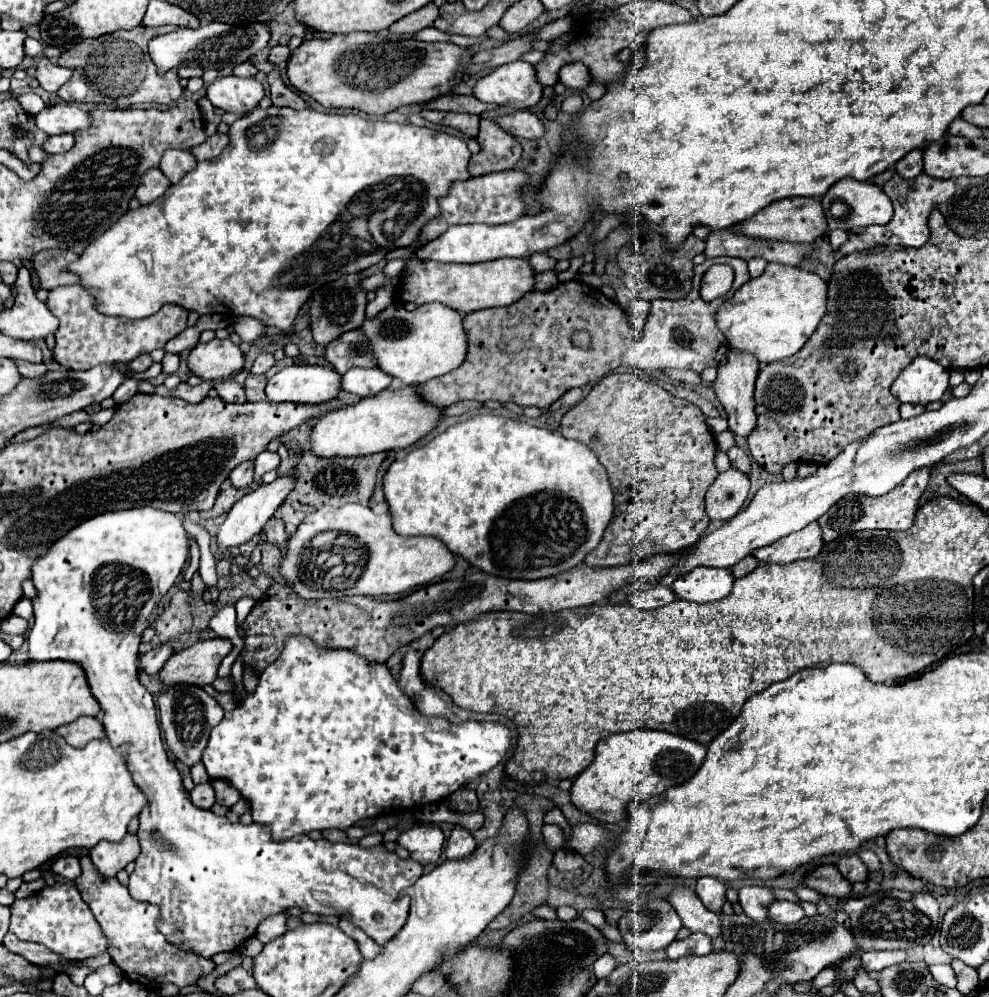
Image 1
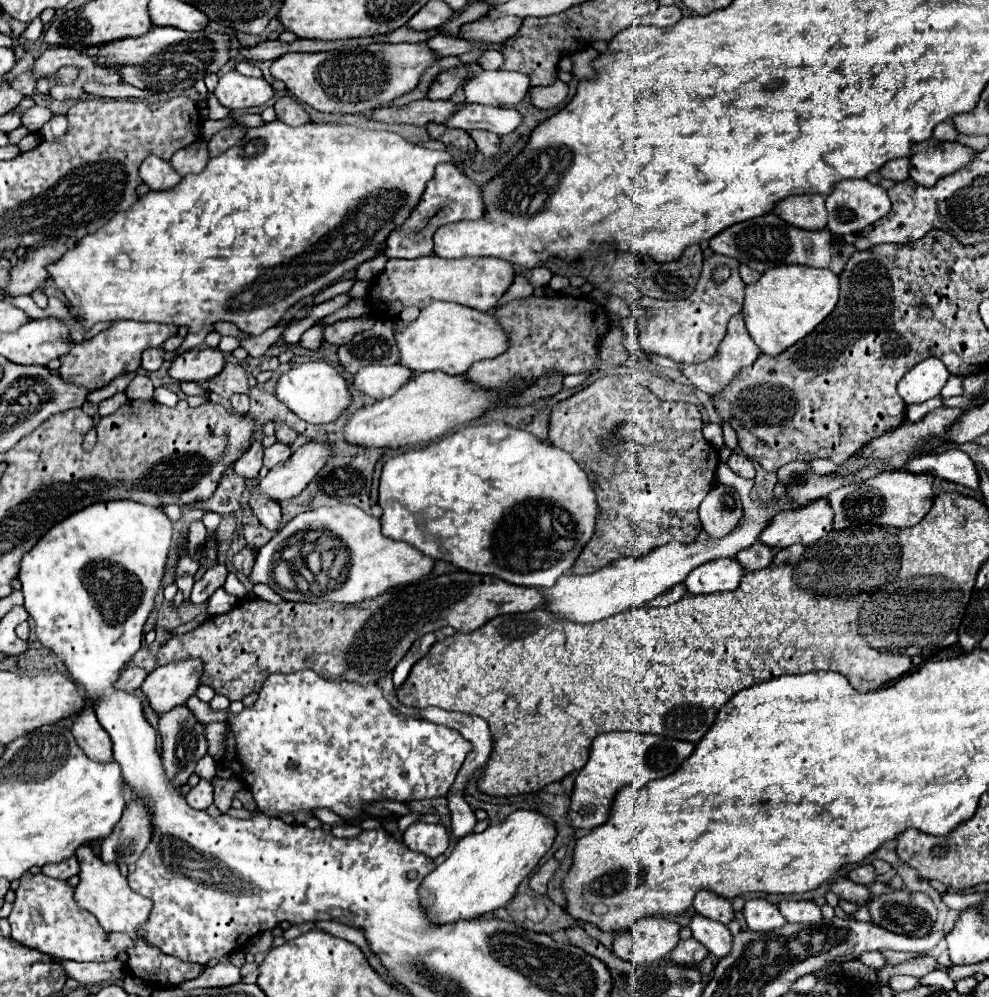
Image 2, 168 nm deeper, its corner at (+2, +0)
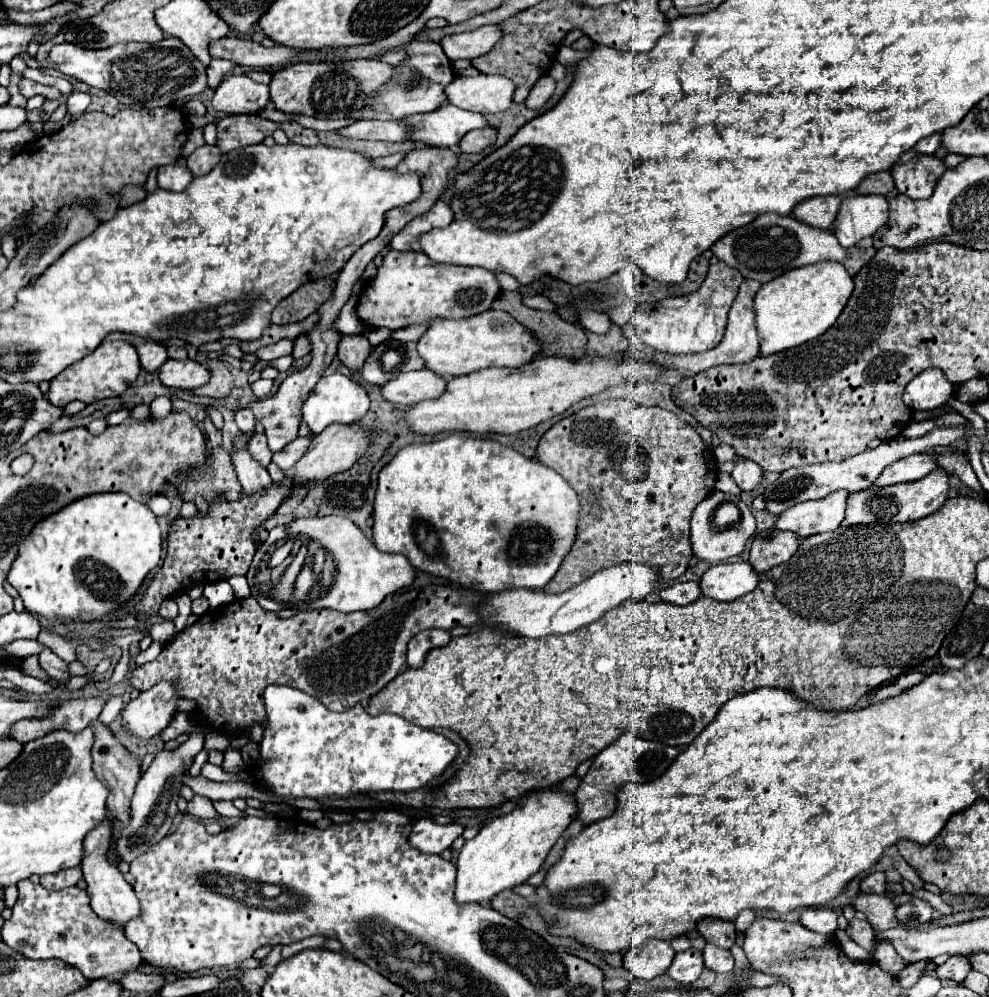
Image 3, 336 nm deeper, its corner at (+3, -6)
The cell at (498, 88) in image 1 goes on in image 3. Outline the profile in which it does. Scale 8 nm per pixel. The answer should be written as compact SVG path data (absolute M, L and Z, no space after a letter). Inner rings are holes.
M477 74L471 78L457 76L445 88L447 100L453 106L481 114L495 114L507 110L513 104L513 92L515 86L509 78L489 74Z

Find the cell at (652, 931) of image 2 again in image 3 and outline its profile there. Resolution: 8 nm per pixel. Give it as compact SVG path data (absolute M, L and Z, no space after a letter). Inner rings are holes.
M649 938L643 946L631 948L625 954L625 966L629 972L637 978L651 980L663 972L667 972L671 960L675 956L675 950L669 942L659 938Z

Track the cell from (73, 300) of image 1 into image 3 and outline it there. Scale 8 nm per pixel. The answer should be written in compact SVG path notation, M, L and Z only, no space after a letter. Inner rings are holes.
M123 340L101 342L89 356L67 366L63 372L59 372L51 380L47 398L55 406L67 406L73 400L93 404L111 396L121 396L131 386L131 382L139 376L139 370L141 370L141 364L139 364L137 348L133 344L123 342Z

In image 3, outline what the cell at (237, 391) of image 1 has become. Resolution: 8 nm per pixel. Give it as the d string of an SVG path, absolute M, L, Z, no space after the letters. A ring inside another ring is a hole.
M239 408L235 412L235 422L237 426L245 432L245 434L253 434L253 428L255 428L255 418L253 418L253 412L249 408Z

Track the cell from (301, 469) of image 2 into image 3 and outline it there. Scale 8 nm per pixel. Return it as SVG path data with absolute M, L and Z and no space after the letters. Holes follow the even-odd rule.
M333 424L325 432L313 436L313 440L309 444L309 450L295 464L293 474L289 476L289 480L293 482L295 488L301 488L309 482L323 482L325 478L329 478L337 472L349 470L357 462L357 458L363 456L367 446L369 446L369 434L365 434L365 430L361 430L357 424L351 424L351 426Z

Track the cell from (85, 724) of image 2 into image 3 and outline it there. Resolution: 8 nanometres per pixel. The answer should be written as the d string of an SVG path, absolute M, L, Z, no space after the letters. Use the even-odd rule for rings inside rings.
M99 720L89 724L95 732L95 744L93 744L93 772L95 776L109 788L109 798L107 798L107 810L113 818L117 818L119 822L127 822L129 820L129 804L133 798L133 790L135 784L141 776L139 772L139 760L135 754L129 754L125 750L125 746L113 736L113 732L101 724Z

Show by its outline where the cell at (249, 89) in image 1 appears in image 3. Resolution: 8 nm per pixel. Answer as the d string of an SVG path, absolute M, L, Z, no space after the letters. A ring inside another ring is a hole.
M245 74L227 76L213 96L213 108L223 114L255 114L269 104L269 88Z

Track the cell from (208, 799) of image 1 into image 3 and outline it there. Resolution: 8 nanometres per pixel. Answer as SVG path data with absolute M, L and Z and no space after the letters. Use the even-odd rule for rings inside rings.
M193 796L193 800L189 800L189 804L187 804L187 814L197 816L201 820L211 820L217 816L213 802L205 796Z

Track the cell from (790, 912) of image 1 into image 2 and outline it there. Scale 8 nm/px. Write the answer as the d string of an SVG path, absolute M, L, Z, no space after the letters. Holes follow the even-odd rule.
M788 900L780 902L780 912L786 916L788 922L822 922L820 906L816 906L812 900Z

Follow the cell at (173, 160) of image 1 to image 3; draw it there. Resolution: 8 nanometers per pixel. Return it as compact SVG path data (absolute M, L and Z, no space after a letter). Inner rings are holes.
M205 144L185 158L185 166L189 168L189 172L193 176L205 176L215 168L215 164L219 162L219 156L221 156L221 152L217 146Z

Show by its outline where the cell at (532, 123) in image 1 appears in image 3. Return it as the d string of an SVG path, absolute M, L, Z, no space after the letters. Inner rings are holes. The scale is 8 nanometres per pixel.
M445 104L429 114L409 116L405 118L405 122L415 126L413 134L409 136L411 140L423 142L427 146L447 146L447 148L457 146L467 132L491 126L483 114L469 112L453 104Z

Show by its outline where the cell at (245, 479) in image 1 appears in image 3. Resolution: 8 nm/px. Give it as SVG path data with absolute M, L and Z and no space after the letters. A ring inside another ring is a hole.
M253 434L251 436L251 440L249 440L249 454L251 454L251 458L255 460L255 462L259 462L259 464L263 464L263 466L269 466L271 464L271 450L269 450L269 446L267 446L267 440L265 440L265 436L263 434Z

